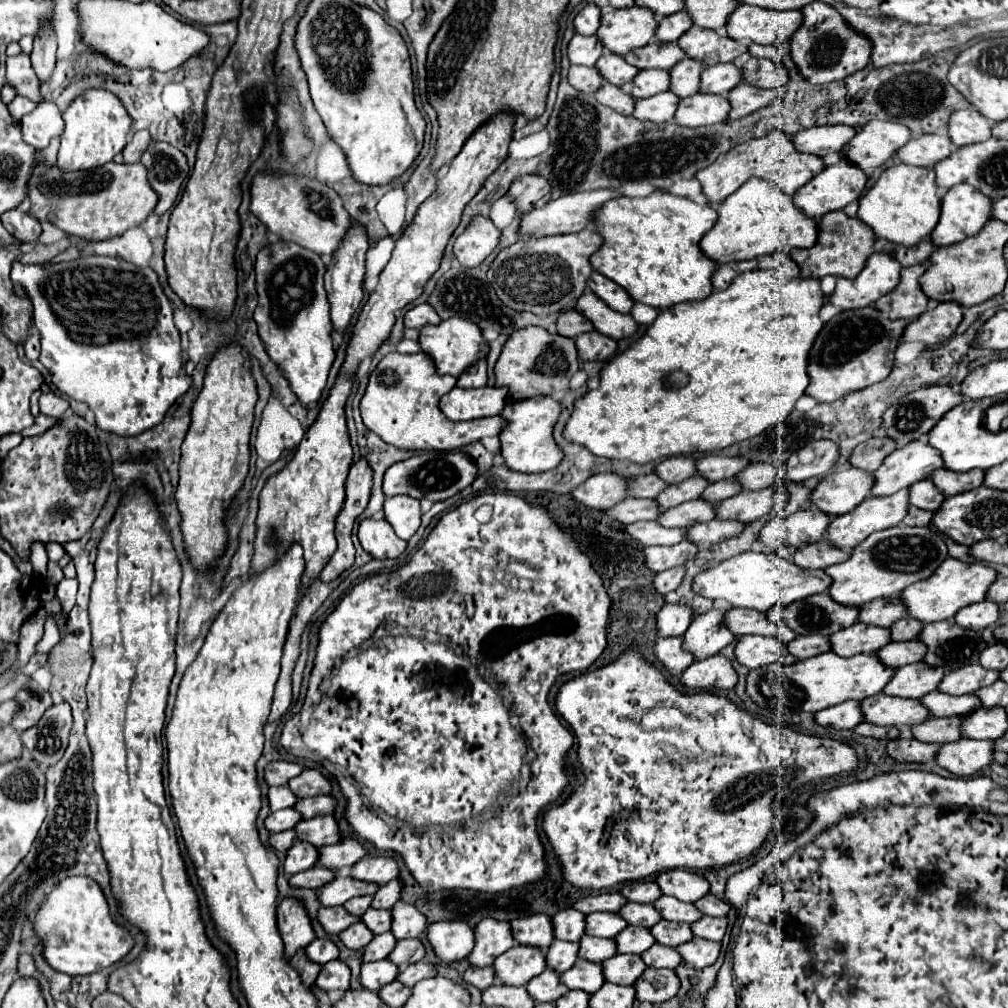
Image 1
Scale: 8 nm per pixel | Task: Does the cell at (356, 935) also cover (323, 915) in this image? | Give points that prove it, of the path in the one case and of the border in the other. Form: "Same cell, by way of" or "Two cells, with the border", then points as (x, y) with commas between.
Two cells, with the border (339, 935), (342, 932), (345, 932), (350, 926), (356, 925), (356, 922), (362, 921)

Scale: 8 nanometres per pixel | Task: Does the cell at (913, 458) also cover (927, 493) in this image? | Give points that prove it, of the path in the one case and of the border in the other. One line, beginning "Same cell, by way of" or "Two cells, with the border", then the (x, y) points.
Two cells, with the border (909, 489), (910, 486), (912, 486), (912, 484), (915, 484), (916, 482), (919, 482), (923, 479), (931, 478)

